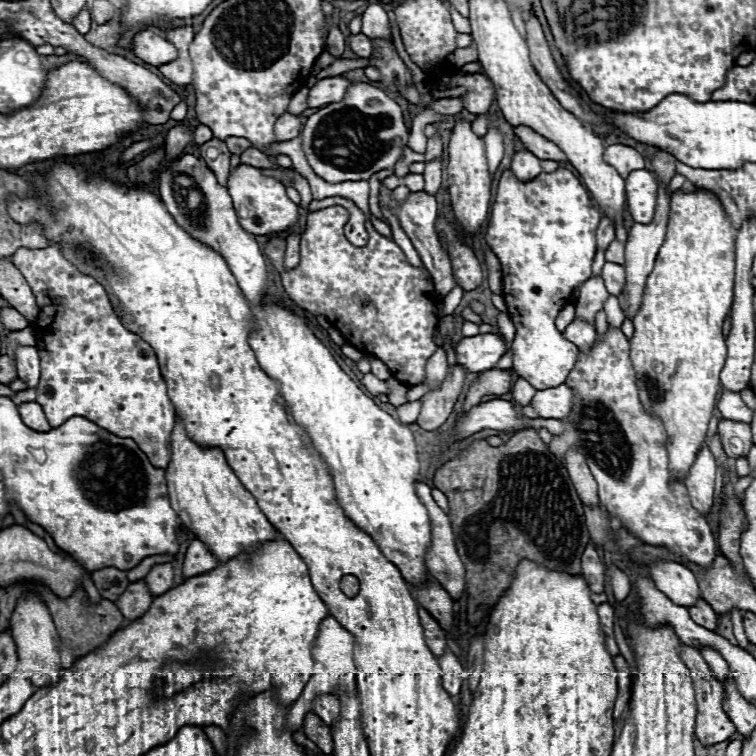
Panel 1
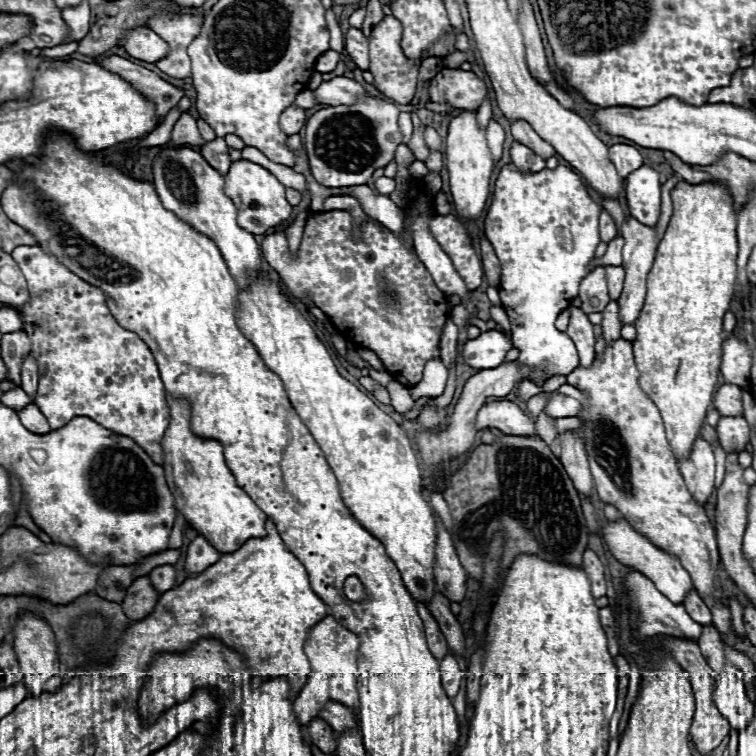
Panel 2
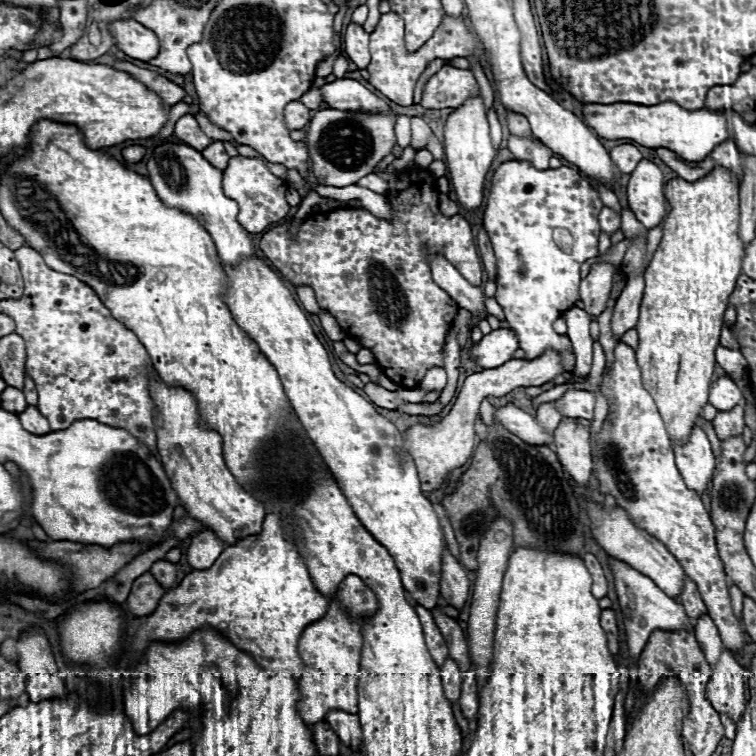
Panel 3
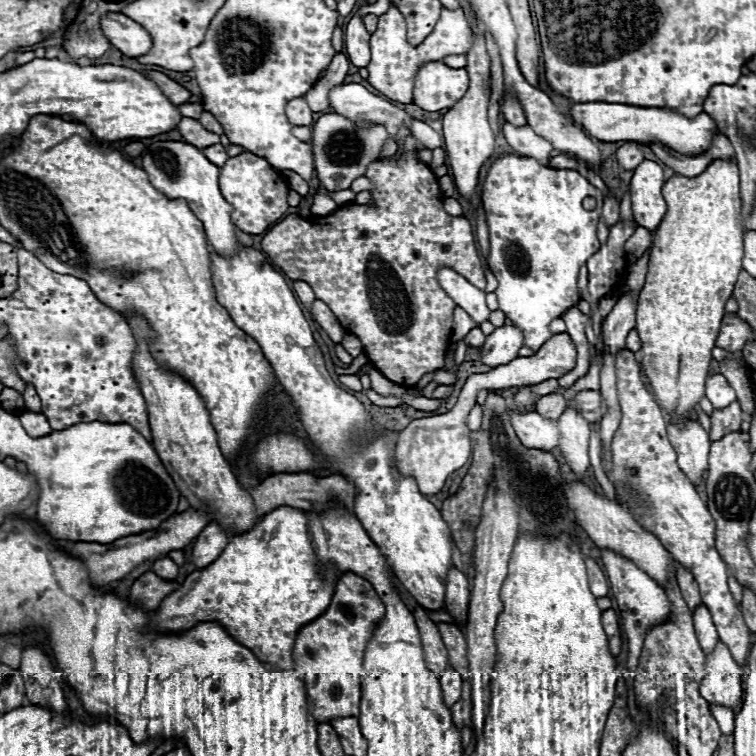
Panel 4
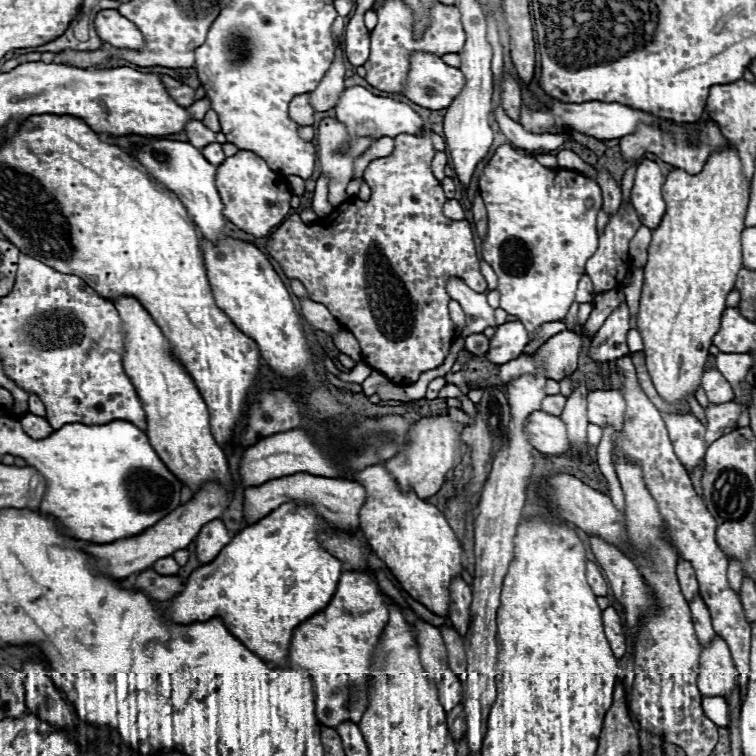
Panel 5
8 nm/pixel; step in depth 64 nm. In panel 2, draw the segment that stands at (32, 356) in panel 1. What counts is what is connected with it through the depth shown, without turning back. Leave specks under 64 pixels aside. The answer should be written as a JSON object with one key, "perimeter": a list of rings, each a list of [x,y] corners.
{"perimeter":[[[30,354],[24,358],[22,364],[22,390],[34,400],[36,398],[36,386],[38,386],[38,372],[36,372],[36,362],[30,358]]]}

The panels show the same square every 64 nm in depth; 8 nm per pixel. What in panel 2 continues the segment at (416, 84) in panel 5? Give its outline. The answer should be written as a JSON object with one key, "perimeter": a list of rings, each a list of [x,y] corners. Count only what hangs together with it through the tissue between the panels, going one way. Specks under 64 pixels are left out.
{"perimeter":[[[444,68],[428,86],[428,102],[450,104],[462,110],[478,108],[486,94],[486,84],[476,74],[460,68]]]}

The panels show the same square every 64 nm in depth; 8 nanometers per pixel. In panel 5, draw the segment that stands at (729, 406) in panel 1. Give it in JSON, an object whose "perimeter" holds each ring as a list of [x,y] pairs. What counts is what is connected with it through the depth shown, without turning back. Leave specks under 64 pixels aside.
{"perimeter":[[[708,368],[702,374],[702,388],[706,390],[706,396],[710,402],[730,402],[734,398],[732,394],[732,386],[726,382],[726,378],[716,370],[716,368]]]}

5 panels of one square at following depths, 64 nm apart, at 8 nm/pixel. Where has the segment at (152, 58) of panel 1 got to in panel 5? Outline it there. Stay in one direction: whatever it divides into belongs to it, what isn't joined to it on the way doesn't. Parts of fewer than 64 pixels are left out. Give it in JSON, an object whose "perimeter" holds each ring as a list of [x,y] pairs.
{"perimeter":[[[102,10],[96,14],[94,30],[104,44],[116,48],[142,48],[144,38],[140,30],[126,18],[122,18],[116,10]]]}

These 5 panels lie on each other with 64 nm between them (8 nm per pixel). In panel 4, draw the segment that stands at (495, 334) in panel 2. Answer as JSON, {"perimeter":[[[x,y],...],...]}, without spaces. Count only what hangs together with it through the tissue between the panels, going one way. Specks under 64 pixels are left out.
{"perimeter":[[[504,324],[496,328],[488,338],[486,344],[480,348],[482,352],[482,364],[486,366],[500,366],[510,360],[514,360],[524,346],[524,334],[514,324]]]}

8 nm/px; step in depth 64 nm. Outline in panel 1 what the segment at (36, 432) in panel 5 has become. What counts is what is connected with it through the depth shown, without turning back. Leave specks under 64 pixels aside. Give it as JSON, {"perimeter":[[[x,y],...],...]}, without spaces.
{"perimeter":[[[28,402],[28,404],[20,404],[18,406],[20,410],[20,416],[22,416],[22,422],[36,430],[36,432],[48,432],[50,430],[50,424],[42,412],[42,408],[36,404],[36,402]]]}

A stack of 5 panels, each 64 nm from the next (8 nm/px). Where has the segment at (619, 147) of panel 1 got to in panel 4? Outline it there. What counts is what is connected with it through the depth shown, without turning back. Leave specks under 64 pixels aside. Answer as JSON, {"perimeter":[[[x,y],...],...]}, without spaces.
{"perimeter":[[[630,140],[630,142],[622,144],[622,146],[616,150],[616,158],[618,158],[618,162],[620,162],[622,168],[634,170],[634,168],[644,160],[643,153],[640,152],[640,146],[644,146],[644,144]]]}

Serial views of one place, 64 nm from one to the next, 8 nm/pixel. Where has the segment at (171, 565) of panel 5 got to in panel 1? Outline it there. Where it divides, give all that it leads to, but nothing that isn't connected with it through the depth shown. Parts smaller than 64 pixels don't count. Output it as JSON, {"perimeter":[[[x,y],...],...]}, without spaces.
{"perimeter":[[[170,564],[154,566],[146,576],[146,584],[150,586],[150,592],[154,596],[160,596],[160,594],[168,592],[172,588],[172,582],[174,582],[174,570],[172,570]]]}

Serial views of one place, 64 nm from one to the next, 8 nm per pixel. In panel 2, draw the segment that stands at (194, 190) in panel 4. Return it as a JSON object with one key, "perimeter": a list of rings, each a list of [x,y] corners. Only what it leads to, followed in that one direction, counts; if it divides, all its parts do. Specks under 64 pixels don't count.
{"perimeter":[[[162,148],[152,160],[154,188],[166,210],[172,210],[178,218],[190,222],[198,232],[212,238],[222,252],[222,258],[230,274],[238,280],[238,286],[248,286],[252,275],[263,273],[261,251],[250,232],[238,226],[238,208],[224,194],[224,178],[214,170],[200,152],[190,148]]]}

